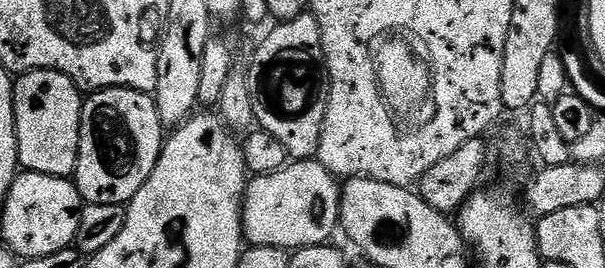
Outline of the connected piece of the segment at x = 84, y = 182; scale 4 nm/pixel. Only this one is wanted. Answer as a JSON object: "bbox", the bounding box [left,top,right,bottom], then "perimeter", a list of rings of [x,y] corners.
{"bbox":[75,89,163,205],"perimeter":[[[98,89],[84,98],[75,184],[88,204],[125,205],[155,171],[163,144],[157,102],[134,89]]]}

